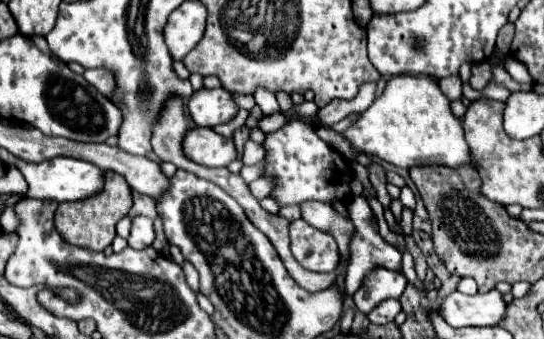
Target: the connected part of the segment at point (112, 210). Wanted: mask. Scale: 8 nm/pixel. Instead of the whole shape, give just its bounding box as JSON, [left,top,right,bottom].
[55,171,133,251]

